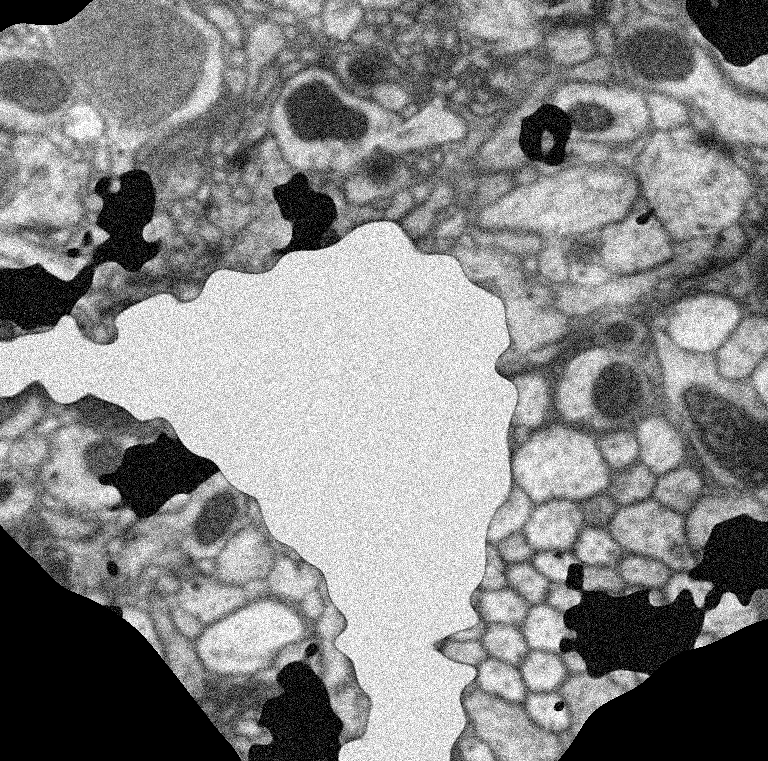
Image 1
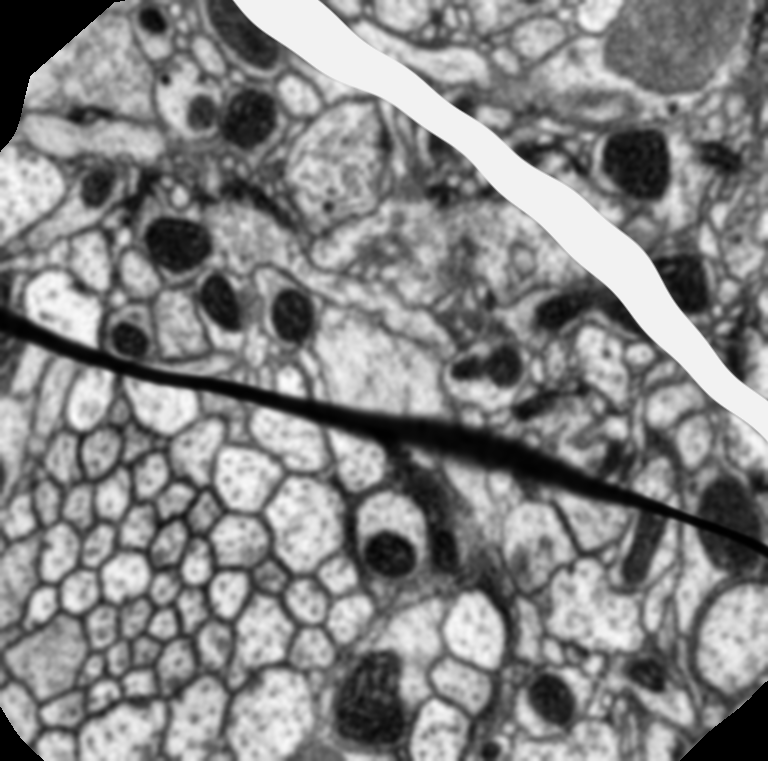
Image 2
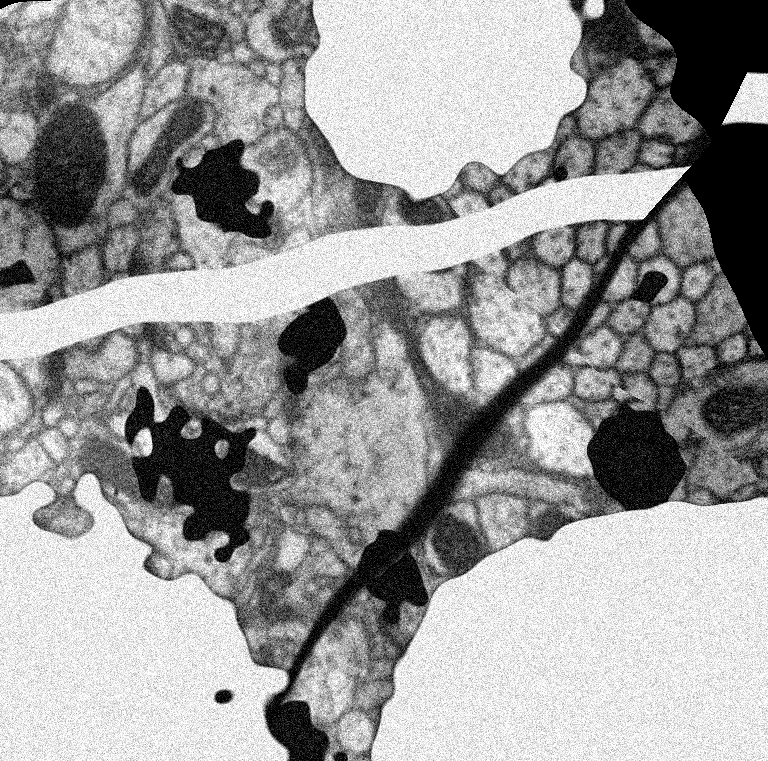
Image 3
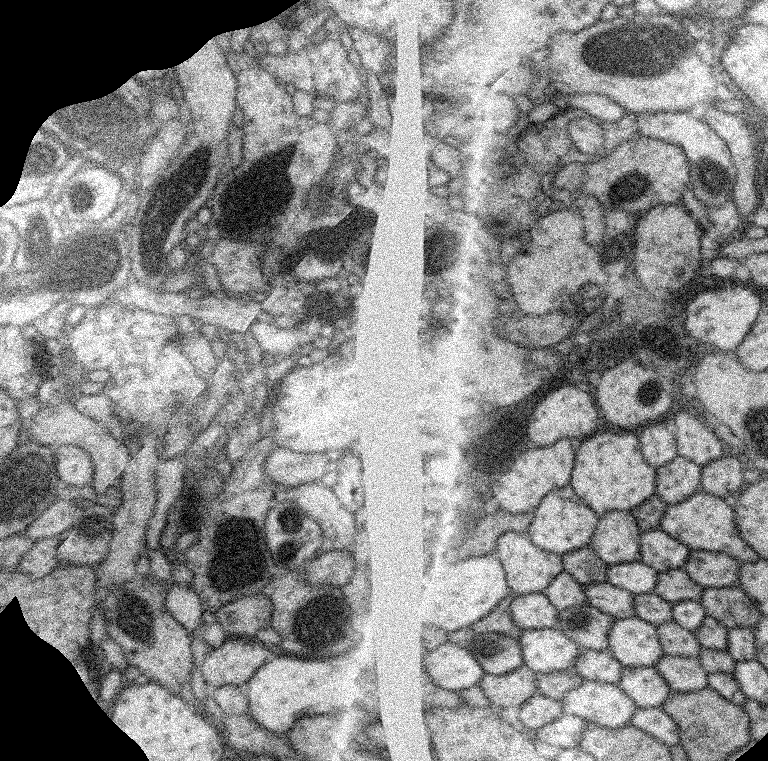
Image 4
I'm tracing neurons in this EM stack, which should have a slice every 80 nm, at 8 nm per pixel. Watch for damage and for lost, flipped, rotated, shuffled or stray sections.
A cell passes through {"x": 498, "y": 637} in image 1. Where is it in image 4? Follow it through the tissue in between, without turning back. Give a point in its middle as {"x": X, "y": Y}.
{"x": 603, "y": 666}

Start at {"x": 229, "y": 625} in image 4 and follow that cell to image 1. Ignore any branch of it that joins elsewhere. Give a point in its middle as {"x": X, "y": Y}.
{"x": 250, "y": 555}

